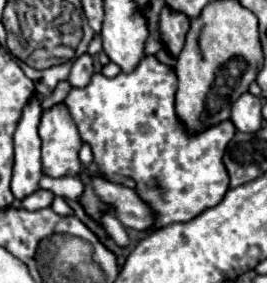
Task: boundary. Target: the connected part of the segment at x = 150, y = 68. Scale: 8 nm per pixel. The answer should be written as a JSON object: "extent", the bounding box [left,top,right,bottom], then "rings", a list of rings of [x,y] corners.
{"extent":[65,55,235,229],"rings":[[[147,55],[133,73],[119,73],[113,79],[95,73],[87,87],[73,87],[65,99],[65,105],[69,107],[71,117],[79,127],[81,141],[89,143],[93,149],[99,171],[105,175],[117,173],[123,177],[133,177],[137,181],[139,197],[149,201],[155,211],[153,229],[165,227],[175,221],[191,221],[205,209],[215,207],[229,189],[227,171],[221,157],[227,143],[231,141],[231,135],[235,135],[235,125],[227,121],[219,127],[211,127],[211,131],[203,131],[203,135],[195,135],[195,139],[187,139],[187,131],[183,131],[183,125],[177,121],[175,115],[175,91],[177,77],[173,67],[161,63],[155,55]]]}

